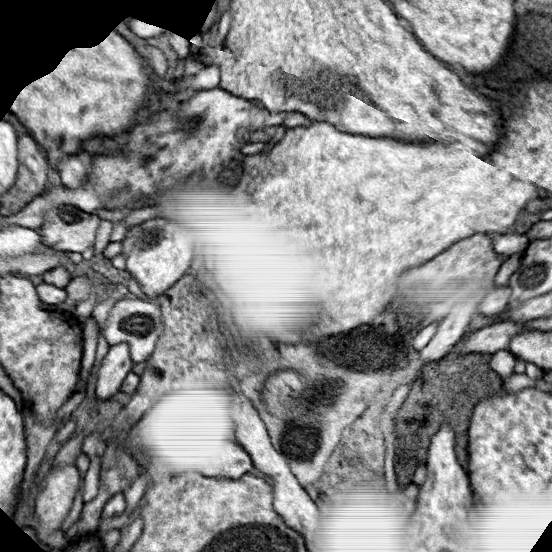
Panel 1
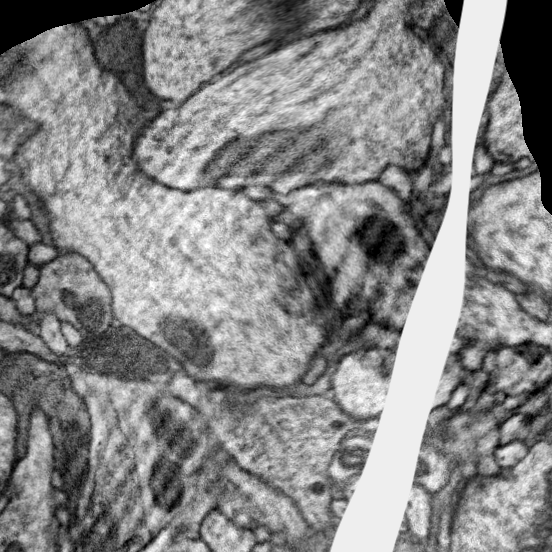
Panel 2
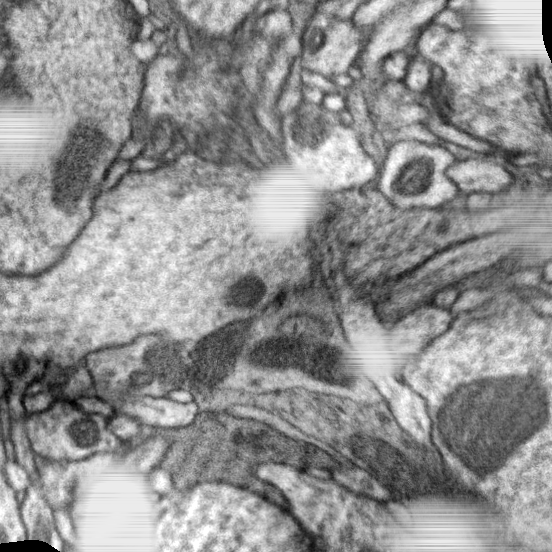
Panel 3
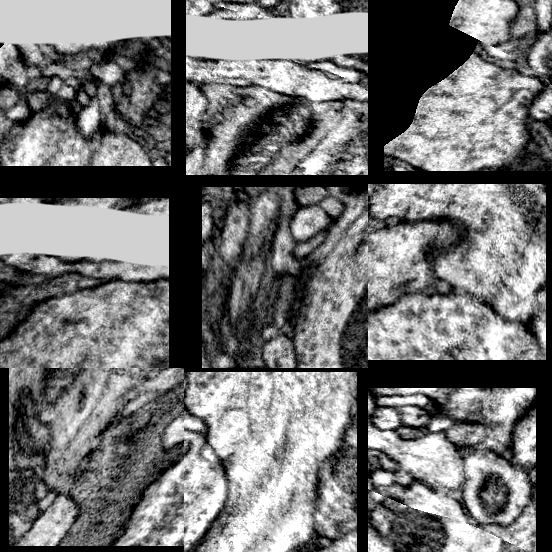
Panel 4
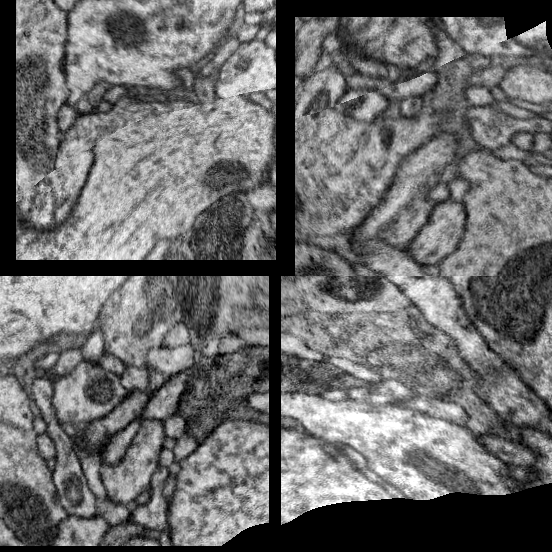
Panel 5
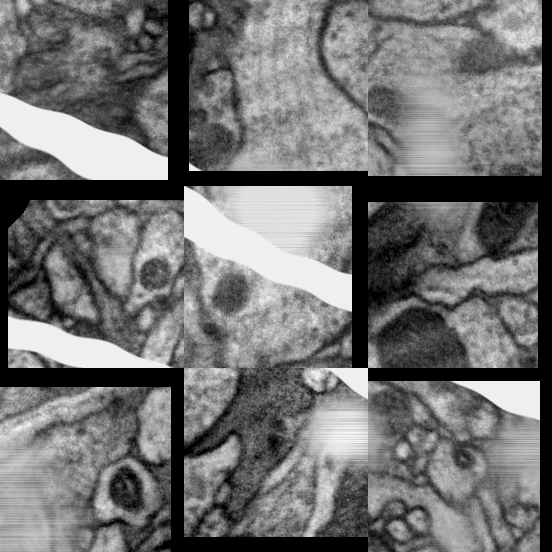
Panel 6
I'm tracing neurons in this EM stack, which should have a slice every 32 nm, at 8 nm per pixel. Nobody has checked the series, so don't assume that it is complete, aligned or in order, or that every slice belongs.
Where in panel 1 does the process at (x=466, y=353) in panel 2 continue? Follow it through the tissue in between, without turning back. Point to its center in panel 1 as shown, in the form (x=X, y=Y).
(x=119, y=231)

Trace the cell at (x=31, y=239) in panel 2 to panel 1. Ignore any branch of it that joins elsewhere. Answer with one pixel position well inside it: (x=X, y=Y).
(x=539, y=230)

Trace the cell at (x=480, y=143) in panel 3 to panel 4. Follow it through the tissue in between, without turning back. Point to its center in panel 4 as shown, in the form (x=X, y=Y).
(x=466, y=434)

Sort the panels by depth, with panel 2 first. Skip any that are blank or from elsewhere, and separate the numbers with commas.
2, 5, 1, 3, 6, 4

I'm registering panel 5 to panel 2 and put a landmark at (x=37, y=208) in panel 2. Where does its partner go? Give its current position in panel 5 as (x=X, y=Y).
(x=51, y=346)

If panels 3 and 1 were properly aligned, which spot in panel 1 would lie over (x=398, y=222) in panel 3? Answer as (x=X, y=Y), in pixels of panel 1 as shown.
(x=173, y=340)

